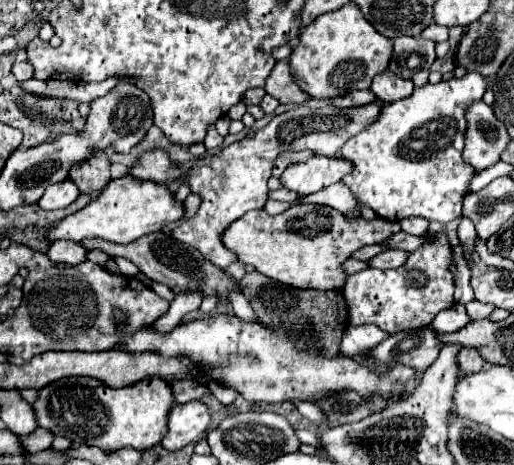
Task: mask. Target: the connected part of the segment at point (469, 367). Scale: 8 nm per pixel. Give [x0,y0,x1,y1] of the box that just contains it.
[457,348,483,378]

